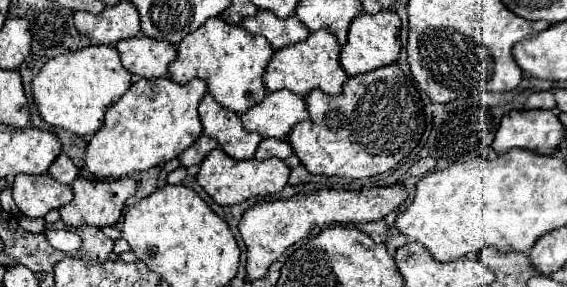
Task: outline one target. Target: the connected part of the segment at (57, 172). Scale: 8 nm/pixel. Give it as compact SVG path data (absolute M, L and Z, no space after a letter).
M61 153L61 155L53 161L53 165L49 167L49 175L51 175L53 179L65 183L65 185L71 185L71 183L77 179L79 169L73 165L73 161L71 161L65 153Z

